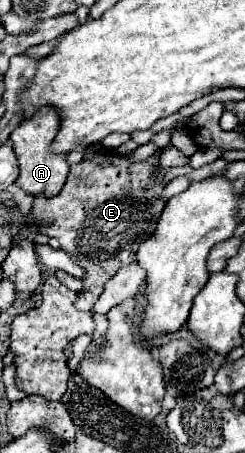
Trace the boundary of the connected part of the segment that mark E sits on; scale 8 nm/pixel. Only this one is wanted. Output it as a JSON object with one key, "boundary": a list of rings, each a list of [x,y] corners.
{"boundary":[[[101,149],[91,161],[81,161],[71,167],[67,183],[57,197],[35,197],[35,221],[53,221],[53,225],[41,227],[41,233],[59,239],[61,249],[85,271],[83,291],[75,301],[77,309],[91,311],[105,283],[121,267],[135,261],[139,243],[155,231],[157,219],[165,207],[165,201],[159,197],[163,185],[155,181],[157,171],[159,167],[151,161],[129,163],[127,157],[111,149]]]}

